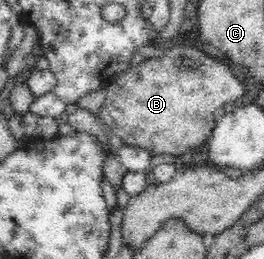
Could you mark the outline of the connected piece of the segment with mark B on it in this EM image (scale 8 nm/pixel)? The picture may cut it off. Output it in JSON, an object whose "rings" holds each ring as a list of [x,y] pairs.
{"rings":[[[161,46],[164,56],[149,57],[143,62],[133,65],[129,70],[117,74],[118,78],[111,80],[103,90],[106,95],[105,105],[97,116],[105,122],[112,134],[117,134],[125,145],[141,147],[147,150],[152,157],[169,154],[181,157],[187,150],[199,146],[207,141],[216,126],[215,111],[225,104],[240,104],[241,98],[248,90],[233,76],[233,72],[209,54],[203,54],[195,46]]]}

